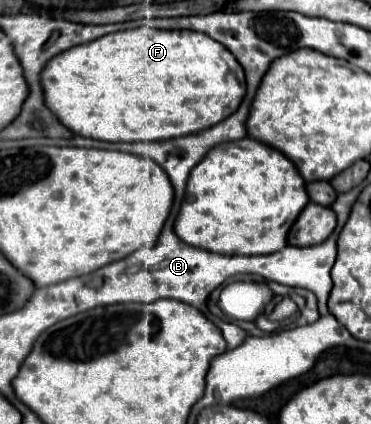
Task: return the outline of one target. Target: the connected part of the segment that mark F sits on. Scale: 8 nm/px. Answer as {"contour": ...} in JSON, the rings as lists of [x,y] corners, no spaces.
{"contour":[[[137,27],[103,35],[91,43],[71,47],[47,61],[41,71],[45,105],[73,135],[99,141],[161,141],[191,135],[229,117],[243,99],[243,69],[205,33],[163,31]]]}

